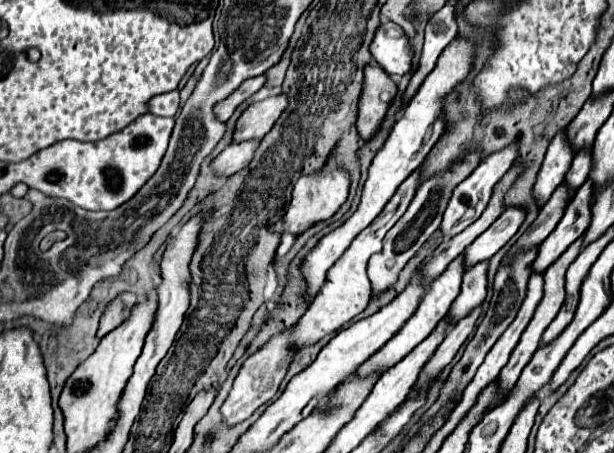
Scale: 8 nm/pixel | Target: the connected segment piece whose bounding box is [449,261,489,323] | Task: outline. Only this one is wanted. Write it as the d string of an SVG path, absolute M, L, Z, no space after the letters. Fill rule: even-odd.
M483 261L483 263L475 263L465 271L461 293L449 309L449 315L453 315L451 319L455 319L455 323L463 319L463 315L467 315L473 307L483 303L487 293L487 267L489 261Z

